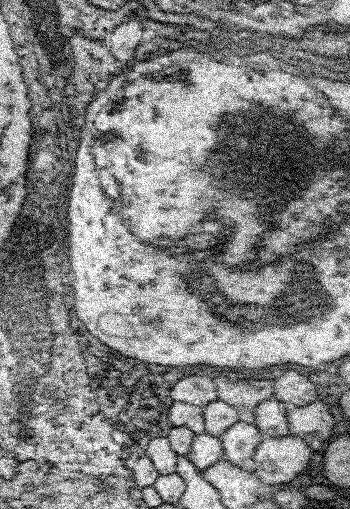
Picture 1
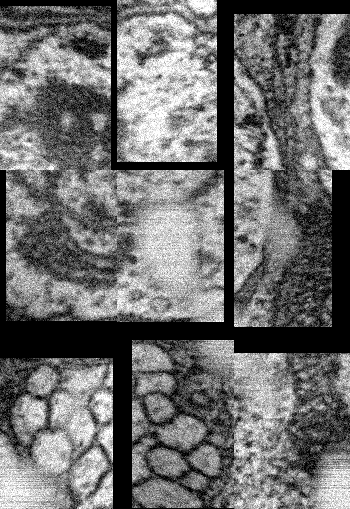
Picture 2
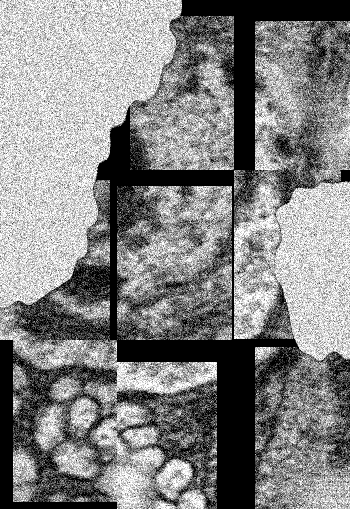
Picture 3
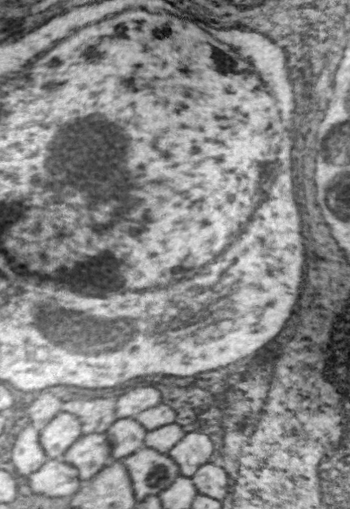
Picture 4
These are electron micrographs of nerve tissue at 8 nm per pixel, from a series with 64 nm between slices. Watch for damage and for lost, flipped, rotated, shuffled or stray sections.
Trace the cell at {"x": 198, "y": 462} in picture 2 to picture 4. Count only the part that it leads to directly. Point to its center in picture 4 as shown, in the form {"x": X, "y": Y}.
{"x": 212, "y": 480}

